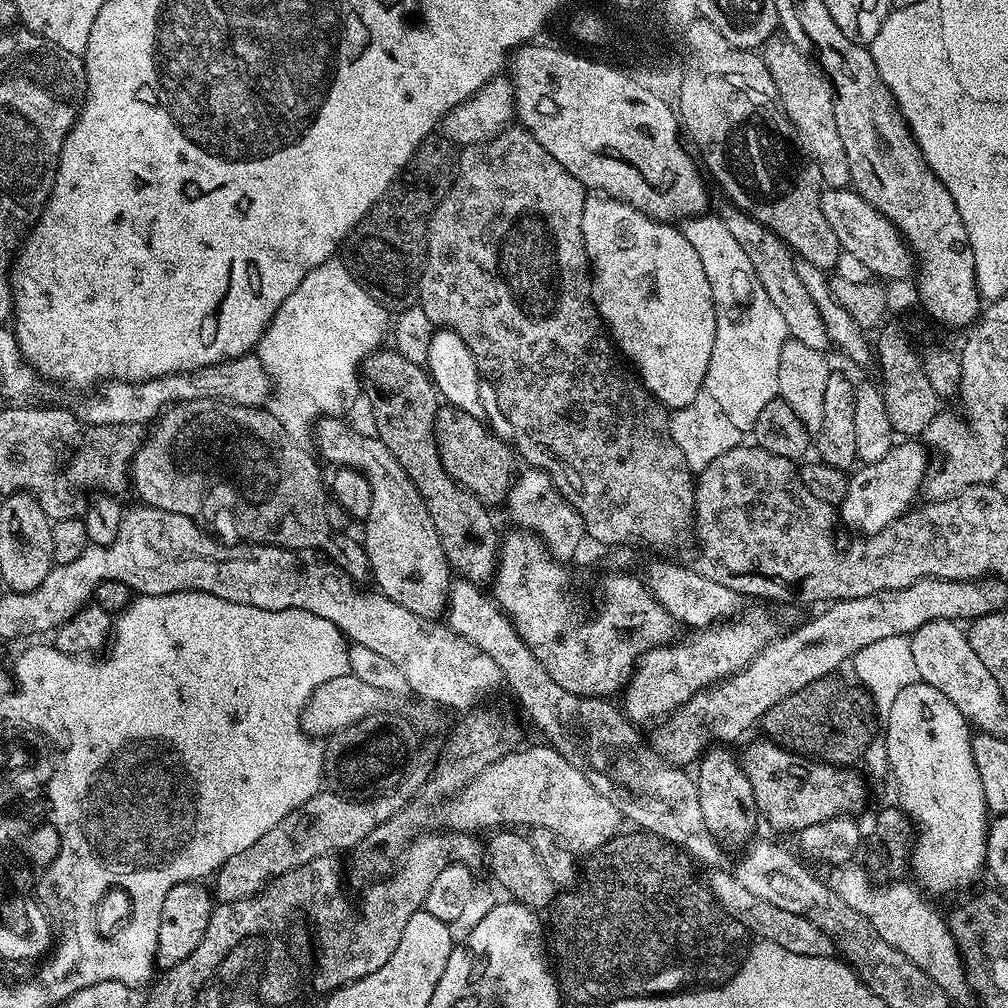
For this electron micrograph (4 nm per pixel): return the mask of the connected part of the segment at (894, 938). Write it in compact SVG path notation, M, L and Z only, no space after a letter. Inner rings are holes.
M856 862L833 867L829 872L832 873L826 876L826 883L834 894L838 894L851 909L858 910L878 930L883 941L894 946L923 974L932 978L952 1002L958 1005L973 999L974 993L968 986L968 975L964 972L964 963L960 961L960 951L948 923L924 901L925 893L915 883L907 879L877 882L868 875L867 868Z

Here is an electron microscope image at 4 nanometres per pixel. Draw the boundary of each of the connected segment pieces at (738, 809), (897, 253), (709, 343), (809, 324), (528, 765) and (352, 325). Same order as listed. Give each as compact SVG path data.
M713 746L700 757L694 772L702 820L717 841L729 840L732 844L747 845L753 839L758 813L750 782L741 761L728 746Z
M825 187L820 194L820 205L826 222L830 222L830 230L838 234L841 249L856 255L873 277L889 282L904 280L908 275L913 275L914 253L908 241L897 233L893 224L881 212L874 210L874 206L870 206L870 202L863 200L851 187Z
M603 194L585 195L582 234L590 265L592 298L615 347L629 356L640 383L666 408L675 410L697 401L714 350L716 307L706 270L694 246L686 242L675 223L653 220L634 206Z
M724 202L724 205L718 209L718 215L722 222L726 222L726 230L730 230L730 235L738 242L738 246L742 246L746 258L750 258L750 266L754 266L754 274L758 274L758 282L762 282L762 290L766 290L770 302L774 302L778 314L782 314L786 322L789 337L811 348L823 349L826 337L822 317L818 314L813 299L806 294L801 279L794 274L792 249L787 244L783 244L769 228L762 226L762 222L758 222L753 216L747 216L741 208L731 202Z
M540 742L533 748L521 746L515 752L495 760L482 774L478 774L463 792L451 801L447 827L454 832L479 833L479 828L496 830L501 826L520 826L528 824L532 828L550 830L574 854L590 854L600 848L607 840L612 840L621 831L622 815L614 803L598 792L588 780L583 767L571 764L547 743Z
M327 260L322 266L318 266L314 270L310 270L310 274L306 274L306 278L302 278L302 282L298 282L298 290L294 290L294 294L290 294L290 298L286 298L286 302L282 302L282 306L278 310L278 314L274 314L274 318L270 322L270 326L264 332L264 337L261 338L258 345L258 355L264 368L268 371L268 377L272 379L274 385L274 395L270 400L270 410L278 418L278 422L282 422L282 426L286 426L286 430L296 440L303 441L304 435L313 431L317 420L326 417L334 416L337 418L343 417L344 411L351 406L356 400L356 395L361 395L360 387L360 365L364 363L365 358L371 353L377 351L385 343L386 337L390 332L390 315L389 309L384 307L368 293L367 288L352 275L347 263L343 260Z

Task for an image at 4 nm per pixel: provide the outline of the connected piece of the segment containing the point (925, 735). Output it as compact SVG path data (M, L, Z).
M923 682L906 686L906 690L902 690L898 698L894 698L894 706L890 706L886 720L888 729L882 737L886 764L890 772L892 768L896 788L900 791L899 807L907 812L914 825L911 875L916 875L915 883L928 894L968 888L979 878L980 868L982 872L985 867L990 827L990 813L982 790L982 778L978 778L978 766L974 766L973 729L958 706L954 706L954 702L950 702L950 698L942 694L942 690L934 690L934 686Z

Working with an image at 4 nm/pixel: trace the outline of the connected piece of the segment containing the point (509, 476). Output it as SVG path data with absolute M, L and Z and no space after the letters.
M441 406L436 415L436 441L442 464L461 486L489 506L507 501L518 472L518 456L513 445L495 436L483 419L458 408Z

